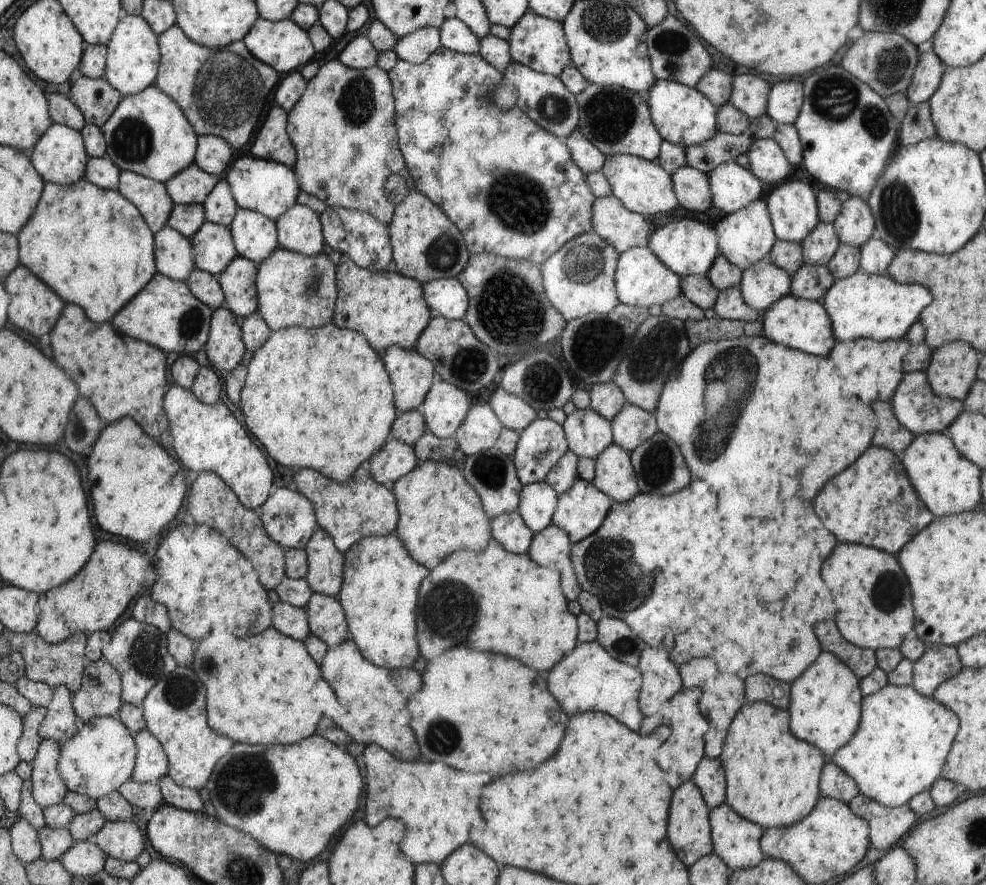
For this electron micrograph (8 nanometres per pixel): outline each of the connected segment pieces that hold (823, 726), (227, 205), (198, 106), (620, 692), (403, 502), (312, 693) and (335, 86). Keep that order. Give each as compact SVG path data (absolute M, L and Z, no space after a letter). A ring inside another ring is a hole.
M822 652L790 687L789 727L798 740L818 746L830 758L855 733L861 717L862 691L859 678L846 663L829 652Z
M224 178L217 182L213 192L205 198L205 218L211 223L220 223L229 227L239 206L234 200L228 181Z
M177 24L160 35L160 53L154 85L178 103L196 134L218 135L238 150L238 158L251 156L254 135L262 126L273 104L274 90L284 75L252 56L242 41L214 50L195 43Z
M597 641L578 644L554 670L548 674L550 690L558 694L558 702L570 710L570 716L582 712L600 710L604 714L614 714L618 722L626 722L630 730L638 730L642 722L640 712L642 682L645 676L637 667L614 659Z
M422 462L422 466L402 476L391 487L400 508L400 521L395 534L401 540L406 538L410 554L414 554L418 562L426 562L429 571L436 566L436 562L445 561L458 550L480 552L488 544L488 512L482 510L481 498L472 484L451 462Z
M270 628L266 630L266 634L256 634L252 638L210 634L196 648L192 669L206 686L207 724L214 732L226 735L235 744L297 744L302 738L308 738L316 732L316 726L322 720L320 708L332 706L334 692L322 680L320 668L309 652L306 652L308 648L304 648L305 644L280 632L274 632L278 630Z
M338 59L322 65L308 81L300 100L288 111L288 133L297 151L294 170L301 190L319 198L328 207L366 211L389 225L396 212L396 205L388 202L384 196L384 182L391 174L400 174L410 190L416 185L397 143L394 103L389 74L381 67L374 65L364 70L354 70L344 66Z

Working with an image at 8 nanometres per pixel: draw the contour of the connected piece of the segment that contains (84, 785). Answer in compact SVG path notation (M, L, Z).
M97 717L81 724L78 734L61 744L62 762L58 762L58 770L62 770L62 781L69 792L97 801L131 780L137 765L136 746L130 730L117 717Z

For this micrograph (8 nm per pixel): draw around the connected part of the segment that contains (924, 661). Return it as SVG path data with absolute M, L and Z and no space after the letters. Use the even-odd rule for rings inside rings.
M927 645L926 652L913 662L912 686L922 696L931 697L934 689L962 668L955 646Z

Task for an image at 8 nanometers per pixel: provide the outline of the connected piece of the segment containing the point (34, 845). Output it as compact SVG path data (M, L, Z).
M25 819L18 820L10 829L13 839L14 854L28 864L41 858L41 840L38 831Z

